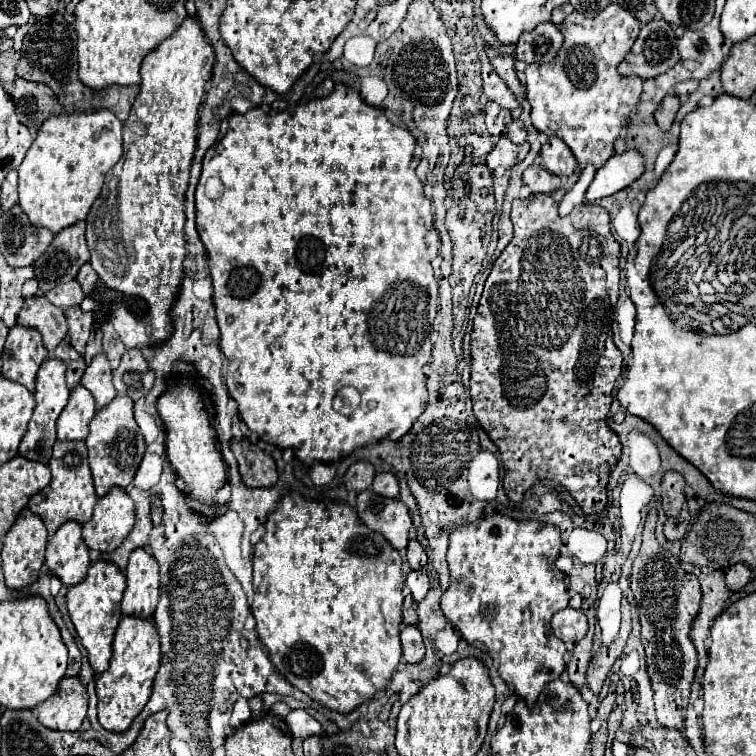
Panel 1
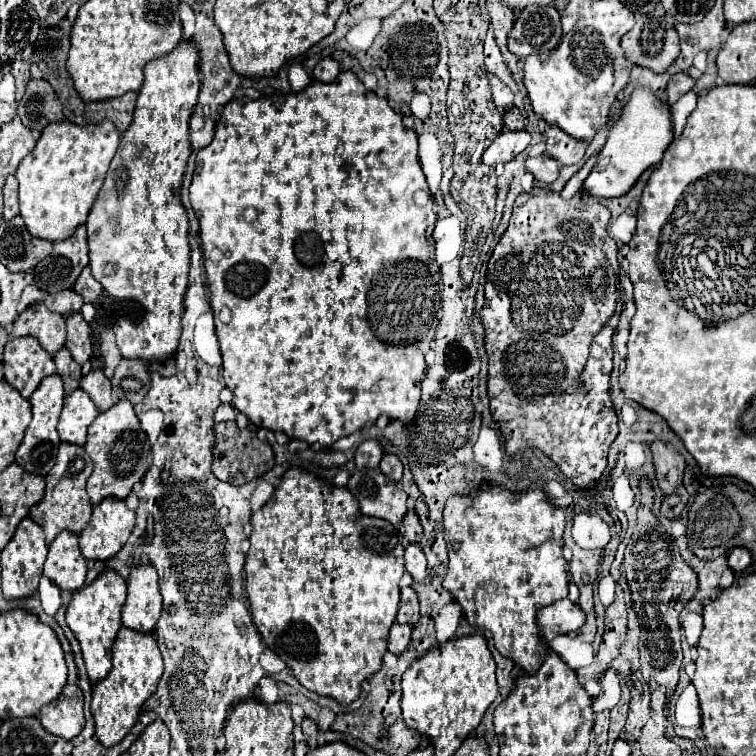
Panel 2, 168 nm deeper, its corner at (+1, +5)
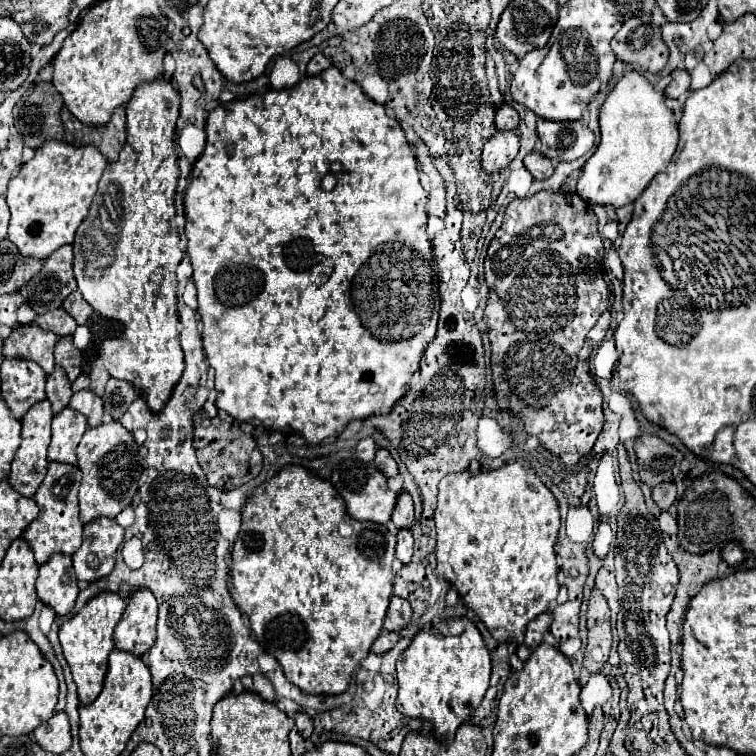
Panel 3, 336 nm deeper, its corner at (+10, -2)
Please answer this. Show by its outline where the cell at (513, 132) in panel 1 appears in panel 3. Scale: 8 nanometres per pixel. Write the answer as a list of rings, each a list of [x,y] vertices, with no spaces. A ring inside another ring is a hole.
[[[503,103],[497,109],[495,125],[497,125],[497,129],[517,129],[517,125],[519,125],[519,113],[511,105]]]

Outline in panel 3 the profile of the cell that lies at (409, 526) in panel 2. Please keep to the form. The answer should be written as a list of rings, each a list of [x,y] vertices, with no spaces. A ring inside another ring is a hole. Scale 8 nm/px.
[[[407,491],[399,493],[391,521],[395,523],[397,529],[411,529],[411,525],[413,525],[413,501],[411,501],[411,495]]]

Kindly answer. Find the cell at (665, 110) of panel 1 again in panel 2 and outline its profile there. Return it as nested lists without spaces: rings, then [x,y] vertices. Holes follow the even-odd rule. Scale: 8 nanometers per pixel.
[[[674,74],[666,86],[666,102],[668,106],[674,106],[680,96],[684,96],[688,90],[694,88],[694,80],[686,74]]]

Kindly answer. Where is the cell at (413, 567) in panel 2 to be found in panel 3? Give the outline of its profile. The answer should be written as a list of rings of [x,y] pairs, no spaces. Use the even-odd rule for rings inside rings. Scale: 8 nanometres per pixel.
[[[409,529],[397,531],[397,557],[401,563],[409,563],[413,557],[413,535]]]

